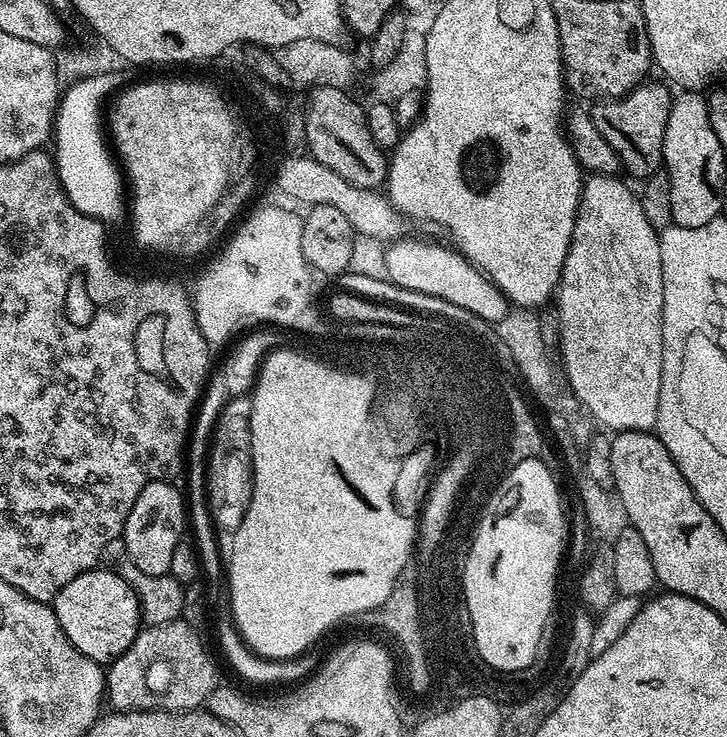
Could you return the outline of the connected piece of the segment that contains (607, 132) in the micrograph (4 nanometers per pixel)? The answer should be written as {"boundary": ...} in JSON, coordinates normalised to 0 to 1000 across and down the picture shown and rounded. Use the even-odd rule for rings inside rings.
{"boundary":[[[917,113],[879,114],[864,129],[846,136],[832,136],[813,142],[812,156],[817,171],[823,171],[823,182],[839,193],[839,198],[850,209],[857,232],[869,239],[890,242],[909,232],[913,221],[913,189],[916,187],[916,166],[922,166],[922,149],[927,125]]]}

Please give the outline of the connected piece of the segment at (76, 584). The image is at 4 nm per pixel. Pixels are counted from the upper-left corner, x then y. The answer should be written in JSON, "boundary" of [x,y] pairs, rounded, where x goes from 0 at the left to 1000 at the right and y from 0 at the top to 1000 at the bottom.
{"boundary":[[[143,768],[107,779],[102,790],[91,790],[77,807],[74,829],[91,866],[96,866],[99,875],[118,887],[118,893],[139,904],[162,894],[195,852],[193,818],[184,801],[161,776]]]}

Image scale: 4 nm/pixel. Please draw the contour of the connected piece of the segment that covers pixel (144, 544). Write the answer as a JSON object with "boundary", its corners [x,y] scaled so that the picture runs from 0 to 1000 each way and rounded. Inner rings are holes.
{"boundary":[[[209,651],[190,670],[190,681],[179,692],[173,703],[169,734],[184,768],[195,773],[195,779],[217,779],[230,782],[235,773],[234,752],[239,752],[239,741],[250,737],[248,727],[256,716],[256,678],[242,664],[241,655],[230,651]]]}

